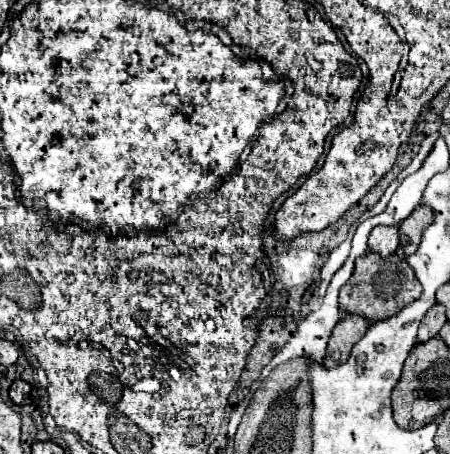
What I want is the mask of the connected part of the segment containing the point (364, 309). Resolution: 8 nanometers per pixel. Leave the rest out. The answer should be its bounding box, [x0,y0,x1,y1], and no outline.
[340,252,422,324]

